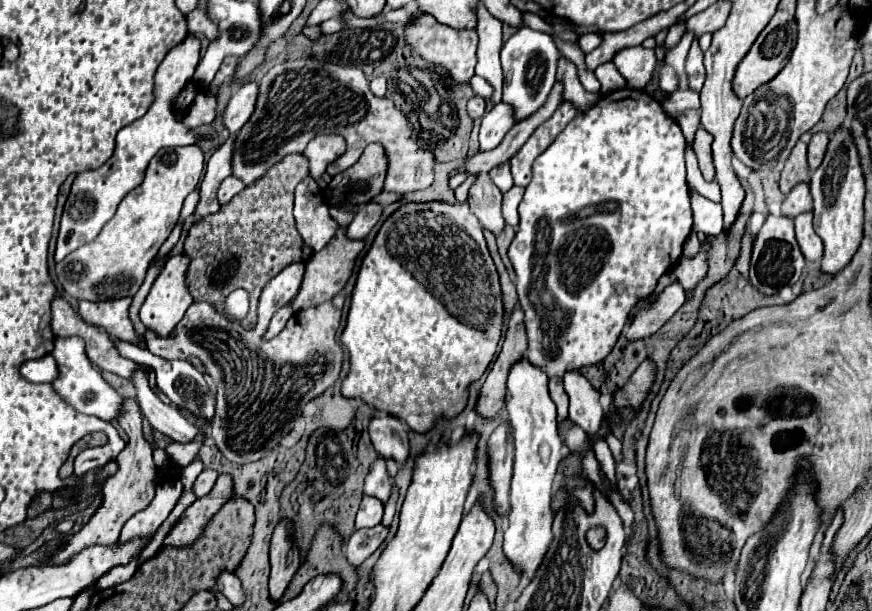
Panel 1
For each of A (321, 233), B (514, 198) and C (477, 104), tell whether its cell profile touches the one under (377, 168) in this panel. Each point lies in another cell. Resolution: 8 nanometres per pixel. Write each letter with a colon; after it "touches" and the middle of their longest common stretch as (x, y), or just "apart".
A: touches (324, 198)
B: apart
C: apart

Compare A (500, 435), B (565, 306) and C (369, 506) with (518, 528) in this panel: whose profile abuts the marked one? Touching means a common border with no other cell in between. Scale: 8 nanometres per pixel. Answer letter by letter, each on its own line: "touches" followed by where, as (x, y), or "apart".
A: touches (512, 466)
B: touches (537, 366)
C: apart

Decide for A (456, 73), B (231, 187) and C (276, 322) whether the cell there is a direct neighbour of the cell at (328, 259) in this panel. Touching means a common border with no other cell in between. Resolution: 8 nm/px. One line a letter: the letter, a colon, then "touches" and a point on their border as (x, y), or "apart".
A: apart
B: apart
C: touches (292, 307)

